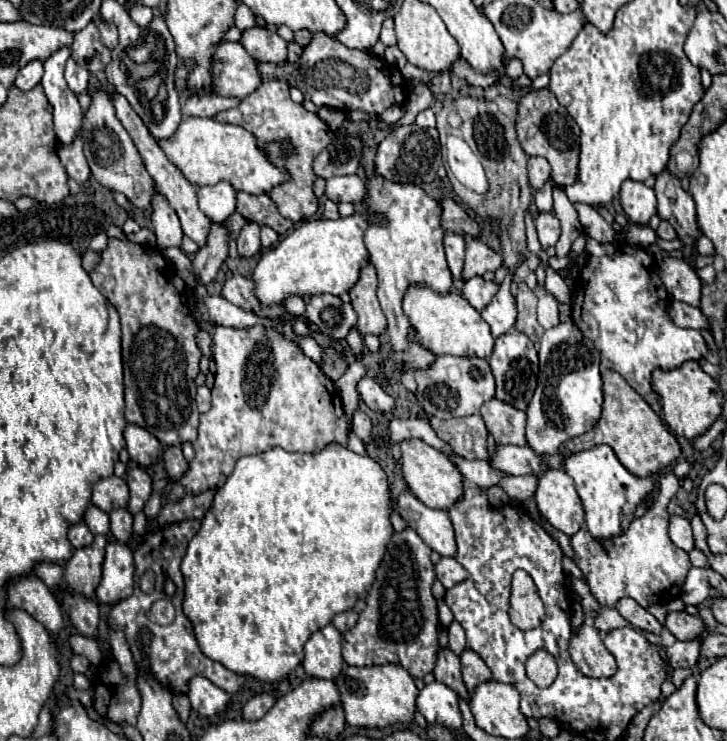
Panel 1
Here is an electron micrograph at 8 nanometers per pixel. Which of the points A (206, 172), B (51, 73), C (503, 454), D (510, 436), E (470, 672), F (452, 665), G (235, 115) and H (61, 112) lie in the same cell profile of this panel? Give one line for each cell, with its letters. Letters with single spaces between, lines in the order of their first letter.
A
B H
C
D
E
F
G

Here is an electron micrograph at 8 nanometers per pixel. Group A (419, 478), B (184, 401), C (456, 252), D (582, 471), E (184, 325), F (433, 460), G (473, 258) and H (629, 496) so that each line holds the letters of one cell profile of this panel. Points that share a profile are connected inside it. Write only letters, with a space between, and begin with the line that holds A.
A F
B E
C
D H
G

